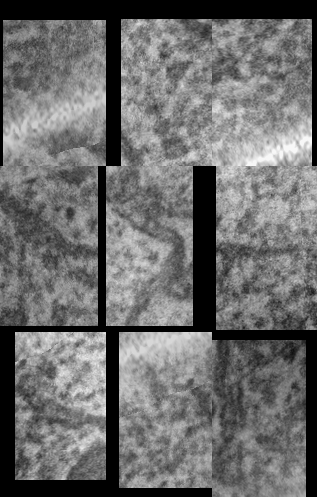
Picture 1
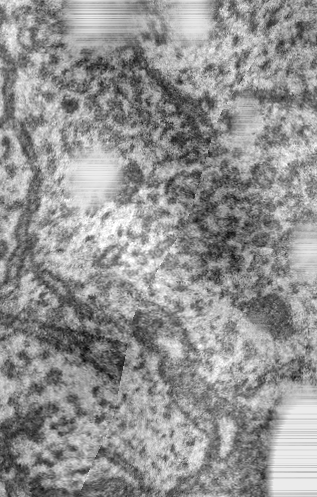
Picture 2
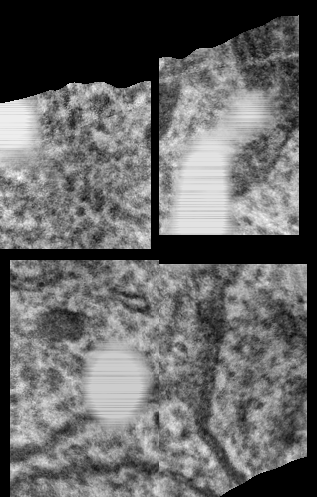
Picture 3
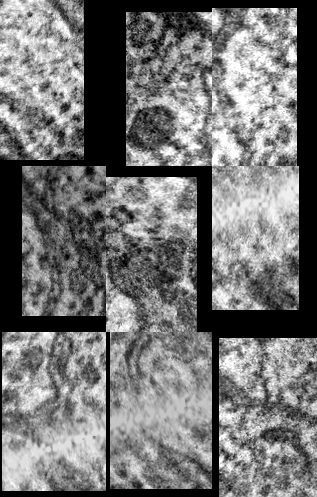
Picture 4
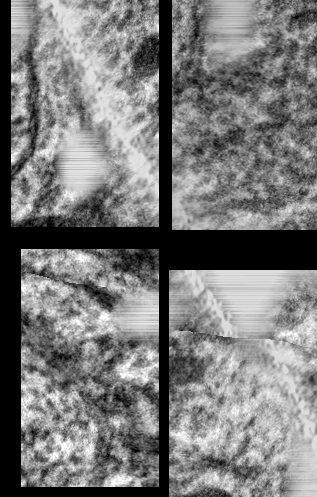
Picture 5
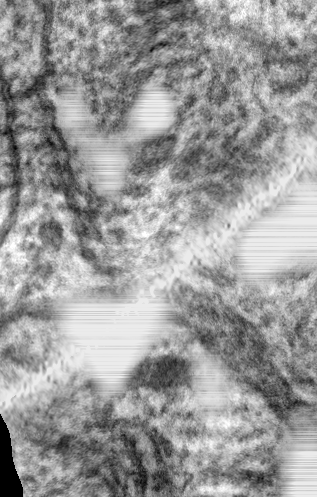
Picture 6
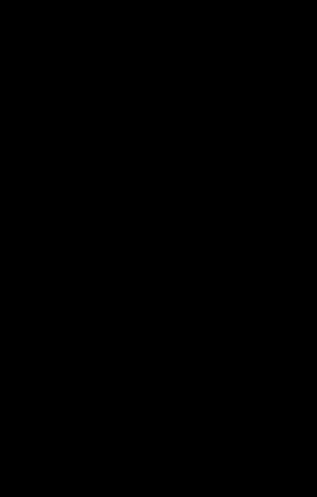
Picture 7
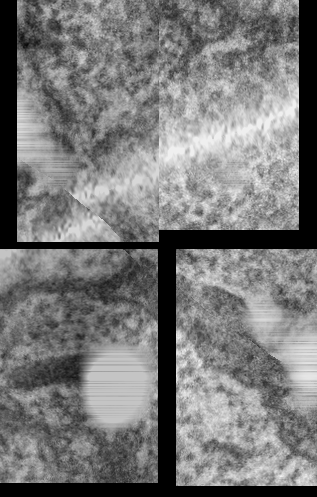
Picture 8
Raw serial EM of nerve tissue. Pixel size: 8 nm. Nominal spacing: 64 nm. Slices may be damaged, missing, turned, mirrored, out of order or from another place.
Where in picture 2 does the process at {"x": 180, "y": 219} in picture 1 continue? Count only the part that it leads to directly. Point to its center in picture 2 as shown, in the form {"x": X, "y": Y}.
{"x": 228, "y": 428}

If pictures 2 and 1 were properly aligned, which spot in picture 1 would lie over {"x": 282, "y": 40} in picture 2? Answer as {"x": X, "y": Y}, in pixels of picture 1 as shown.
{"x": 259, "y": 196}

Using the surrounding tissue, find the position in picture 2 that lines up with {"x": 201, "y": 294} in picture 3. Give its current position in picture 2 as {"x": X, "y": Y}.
{"x": 92, "y": 340}

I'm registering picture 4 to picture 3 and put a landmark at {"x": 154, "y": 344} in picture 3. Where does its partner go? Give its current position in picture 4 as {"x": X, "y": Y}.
{"x": 95, "y": 359}

